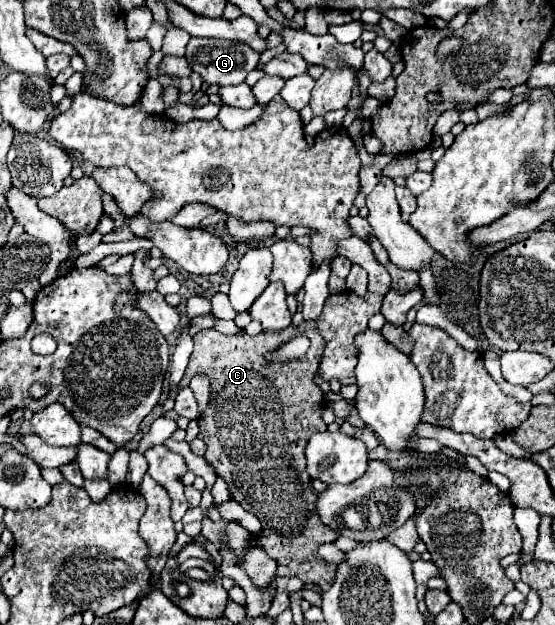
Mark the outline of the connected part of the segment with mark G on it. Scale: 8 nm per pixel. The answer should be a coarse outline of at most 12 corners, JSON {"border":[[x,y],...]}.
{"border":[[196,39],[186,59],[210,85],[238,85],[260,53],[240,41]]}

